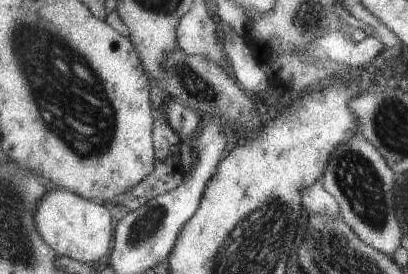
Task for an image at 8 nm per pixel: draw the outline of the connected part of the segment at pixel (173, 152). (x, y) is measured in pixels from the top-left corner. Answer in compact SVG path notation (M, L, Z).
M157 116L157 122L155 122L155 150L157 150L155 172L149 178L145 178L139 186L135 186L133 190L129 190L127 194L117 198L117 206L125 208L127 214L139 210L141 206L151 202L153 198L159 198L161 194L177 190L183 184L185 176L187 176L187 170L183 170L183 164L181 164L181 134L169 122L159 120L159 116Z

